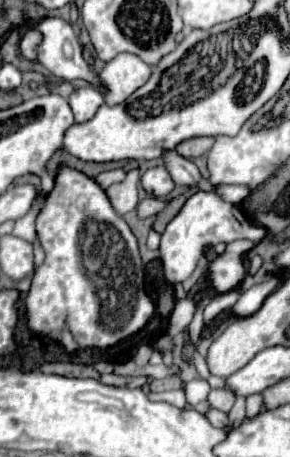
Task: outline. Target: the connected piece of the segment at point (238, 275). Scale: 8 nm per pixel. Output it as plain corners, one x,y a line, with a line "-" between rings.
236,240
236,242
228,244
224,254
220,254
214,262
208,264
210,282
218,294
238,288
238,284
244,280
244,276
246,276
244,254
252,246
254,246
254,242
250,242
250,240

